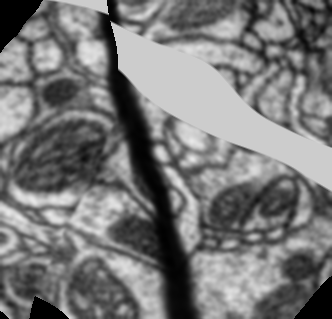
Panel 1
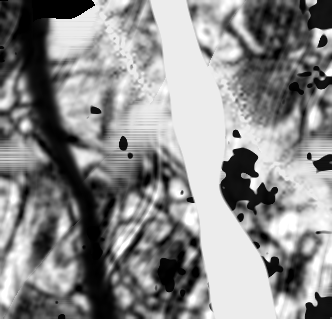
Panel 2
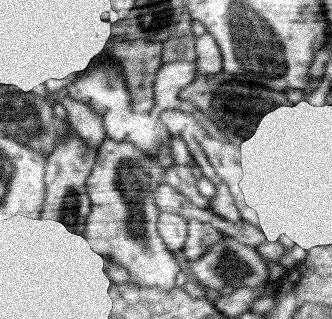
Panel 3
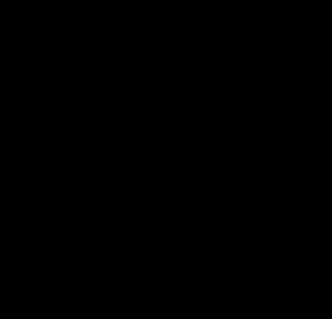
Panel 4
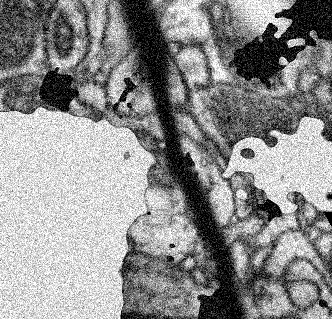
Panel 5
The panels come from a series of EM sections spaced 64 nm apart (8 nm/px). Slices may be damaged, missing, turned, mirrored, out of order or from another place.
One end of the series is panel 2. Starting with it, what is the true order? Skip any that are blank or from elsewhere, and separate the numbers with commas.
2, 3, 5, 1

